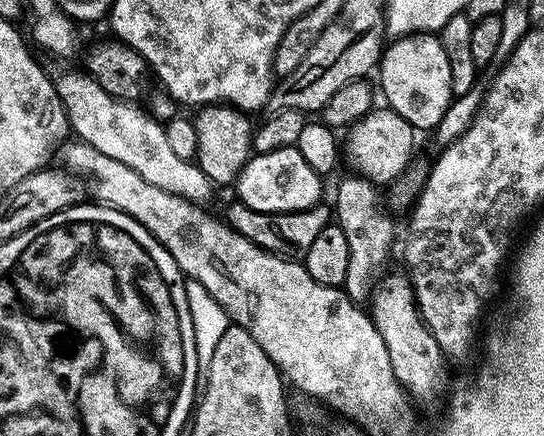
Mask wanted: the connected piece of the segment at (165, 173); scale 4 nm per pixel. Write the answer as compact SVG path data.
M82 70L66 72L62 77L57 77L56 96L66 108L66 117L70 119L73 135L81 143L100 150L100 154L108 154L108 158L116 158L116 162L124 162L124 166L136 170L136 174L140 174L144 182L152 182L152 186L160 186L160 190L168 190L168 194L176 194L194 204L209 205L212 190L209 178L202 173L197 163L184 161L172 151L165 127L149 111L141 112L133 103L117 100L115 96L108 94L108 90L104 90L104 86L94 81L93 76Z

